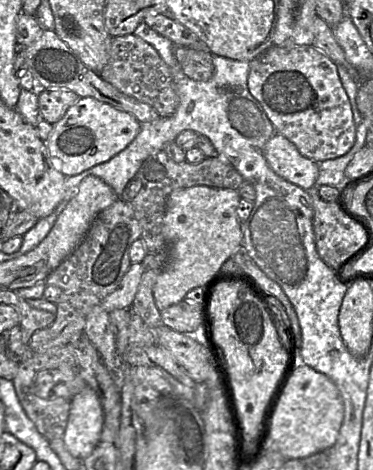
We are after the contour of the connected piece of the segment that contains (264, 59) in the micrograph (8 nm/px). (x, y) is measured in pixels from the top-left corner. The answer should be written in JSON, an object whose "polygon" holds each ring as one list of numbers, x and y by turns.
{"polygon":[[313,45,272,46,250,62,247,81,275,132,291,141,299,152,317,162,349,152,356,123,337,65]]}

